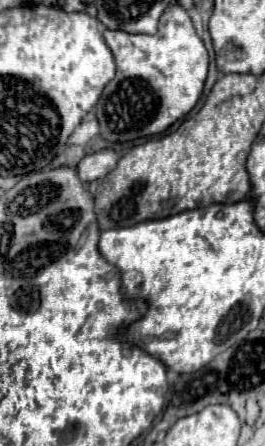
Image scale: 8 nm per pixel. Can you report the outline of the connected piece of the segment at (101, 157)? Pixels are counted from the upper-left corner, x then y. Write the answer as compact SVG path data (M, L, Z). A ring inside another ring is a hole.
M101 149L101 151L91 153L85 159L81 159L81 163L77 165L77 173L83 183L95 181L99 177L105 177L111 169L115 169L119 157L121 155L115 149Z

